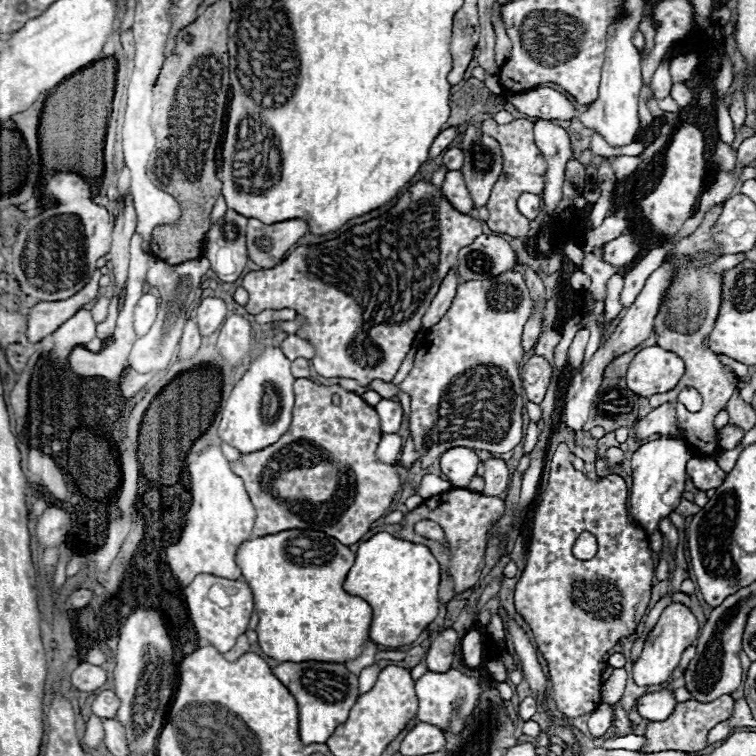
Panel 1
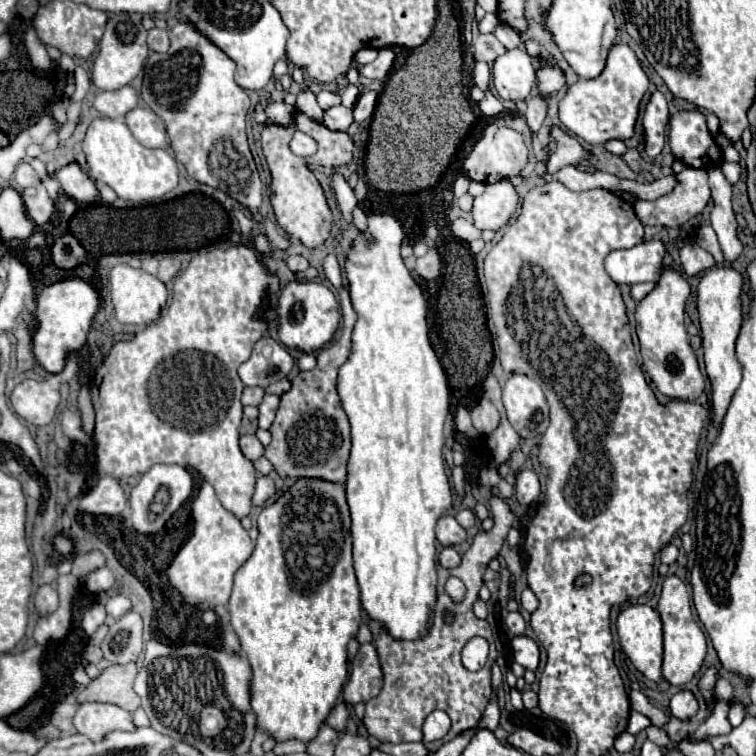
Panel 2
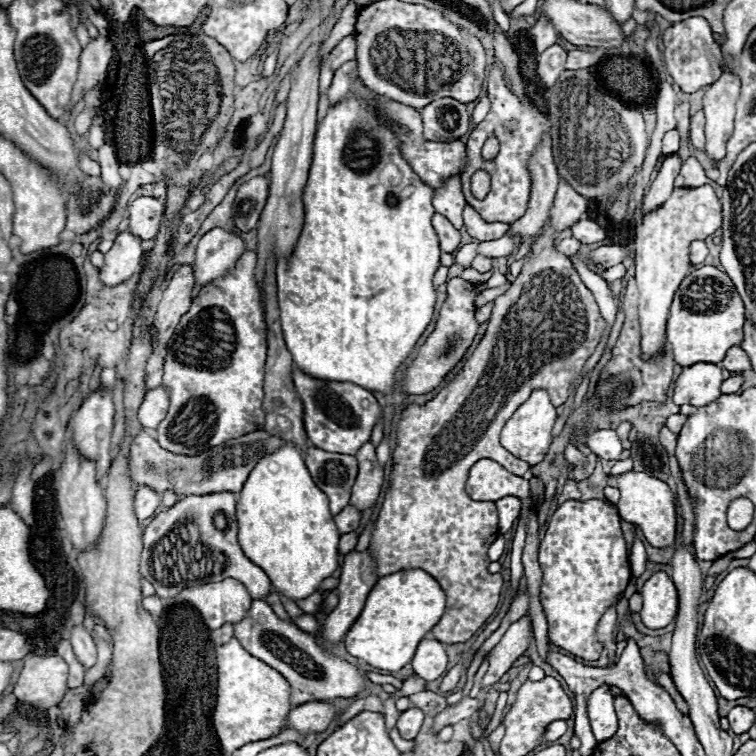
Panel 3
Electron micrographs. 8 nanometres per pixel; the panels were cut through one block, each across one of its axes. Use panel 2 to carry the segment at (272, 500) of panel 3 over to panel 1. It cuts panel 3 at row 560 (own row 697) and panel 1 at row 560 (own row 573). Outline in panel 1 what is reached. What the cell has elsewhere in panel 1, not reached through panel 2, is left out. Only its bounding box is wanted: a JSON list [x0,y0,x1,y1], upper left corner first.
[236,530,372,664]

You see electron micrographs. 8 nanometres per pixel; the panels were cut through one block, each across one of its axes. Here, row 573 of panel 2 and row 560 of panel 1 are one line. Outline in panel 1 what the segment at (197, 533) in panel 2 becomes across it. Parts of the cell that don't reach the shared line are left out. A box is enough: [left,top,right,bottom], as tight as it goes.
[166,446,256,588]

